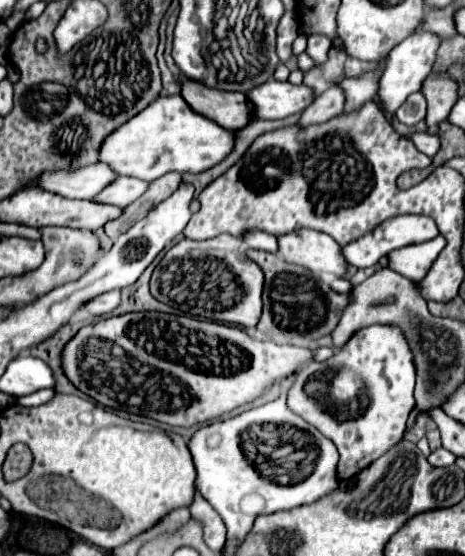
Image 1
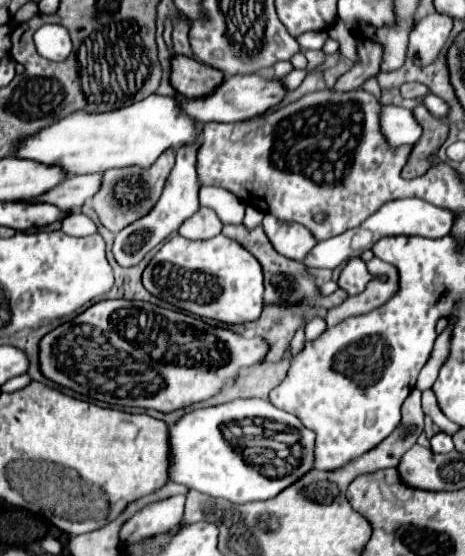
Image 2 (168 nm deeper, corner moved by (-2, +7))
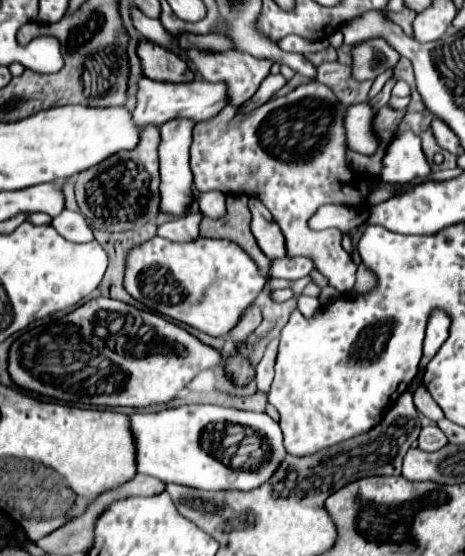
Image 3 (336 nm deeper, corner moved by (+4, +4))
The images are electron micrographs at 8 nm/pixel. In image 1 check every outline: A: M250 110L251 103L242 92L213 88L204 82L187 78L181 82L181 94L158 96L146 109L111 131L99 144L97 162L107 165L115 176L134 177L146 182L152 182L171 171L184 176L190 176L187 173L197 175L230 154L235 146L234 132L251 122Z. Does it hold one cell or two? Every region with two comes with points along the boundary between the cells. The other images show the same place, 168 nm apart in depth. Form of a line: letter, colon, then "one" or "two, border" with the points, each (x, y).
A: two, border (181, 94), (197, 112), (233, 132)

